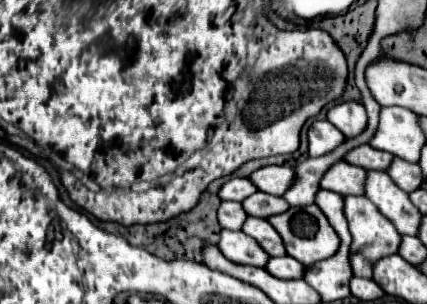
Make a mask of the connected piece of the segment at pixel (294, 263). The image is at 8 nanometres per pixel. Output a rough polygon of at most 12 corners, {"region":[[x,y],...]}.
{"region":[[292,256],[270,258],[276,278],[302,278],[304,266]]}

